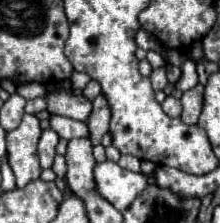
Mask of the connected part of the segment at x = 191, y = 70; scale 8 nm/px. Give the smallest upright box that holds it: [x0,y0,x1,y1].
[175,57,197,91]

